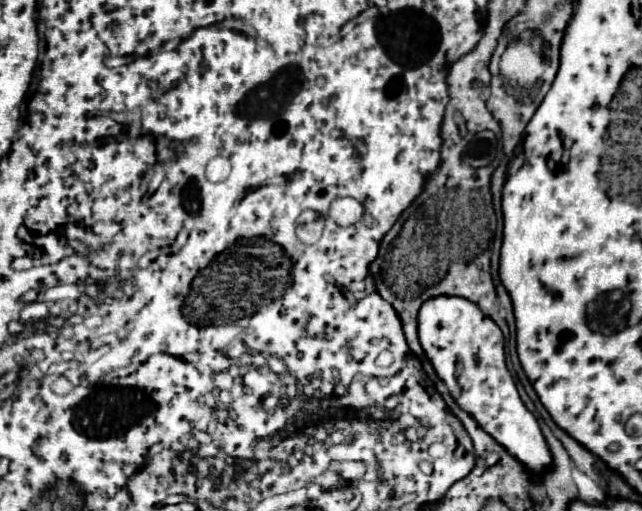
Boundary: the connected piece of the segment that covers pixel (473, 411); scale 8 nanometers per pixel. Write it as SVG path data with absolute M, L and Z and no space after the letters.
M439 296L427 300L419 310L419 342L455 402L467 410L467 414L471 414L513 458L517 458L527 474L543 474L543 466L551 466L551 452L535 416L521 402L507 370L499 326L491 318L483 316L473 302Z

